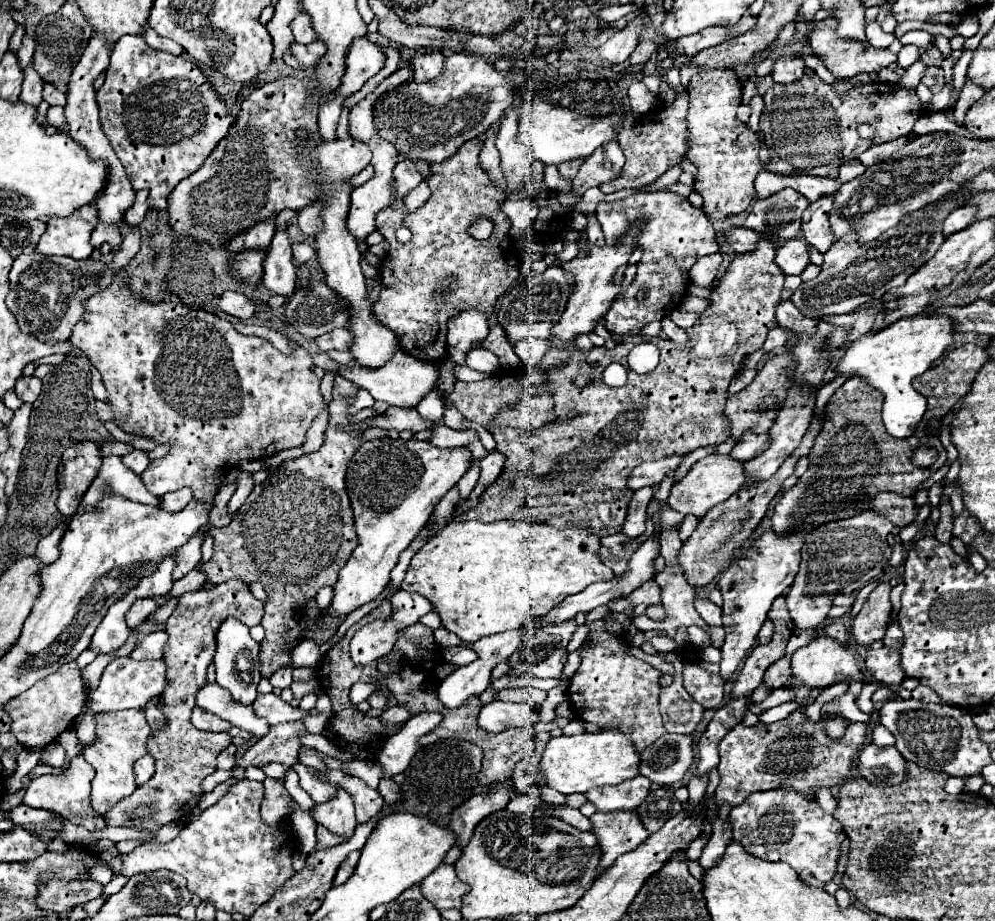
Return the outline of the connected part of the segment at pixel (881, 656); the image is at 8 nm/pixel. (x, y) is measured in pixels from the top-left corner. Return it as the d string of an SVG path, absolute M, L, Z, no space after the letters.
M868 649L866 667L882 685L900 685L904 679L904 671L900 665L900 649Z

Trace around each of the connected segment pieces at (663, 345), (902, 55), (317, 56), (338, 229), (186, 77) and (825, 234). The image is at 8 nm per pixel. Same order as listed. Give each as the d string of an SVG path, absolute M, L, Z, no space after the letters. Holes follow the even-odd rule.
M766 239L758 243L754 253L736 255L710 295L714 307L700 315L702 323L692 329L698 333L690 335L692 339L686 345L638 335L624 337L624 343L616 345L612 351L594 347L586 357L578 347L572 347L570 365L550 371L550 389L554 389L556 415L562 417L562 423L544 425L544 429L536 429L534 433L524 429L492 429L490 421L494 413L522 393L522 385L514 379L514 371L506 373L506 369L502 369L478 383L458 381L450 395L450 403L456 405L466 419L488 427L496 439L496 449L506 455L500 477L484 491L480 503L460 519L476 519L482 523L516 519L548 523L558 529L576 525L590 529L598 537L620 533L626 521L628 503L634 495L626 483L630 469L648 459L662 459L670 453L690 453L692 449L710 443L724 443L730 437L730 423L724 417L728 385L742 369L744 357L760 349L770 327L776 327L774 309L780 301L784 273L774 257L776 249ZM632 341L658 345L662 351L658 367L648 375L628 371L628 383L624 387L614 389L604 385L600 375L612 361L628 365L626 357L634 347ZM580 371L592 375L592 385L584 389L572 385L572 379ZM570 411L580 411L580 417L566 419L564 415ZM540 461L554 463L550 475L534 473L536 463Z
M906 45L898 53L898 65L900 67L910 67L916 61L916 57L918 57L918 49L914 45Z
M312 41L310 45L292 43L282 59L286 65L294 69L312 69L314 65L318 65L324 53L326 53L326 45L322 45L322 41Z
M350 135L346 139L334 137L332 141L320 141L318 145L310 147L308 153L302 149L302 153L296 155L300 161L300 167L304 169L304 177L310 185L320 185L318 189L318 203L322 203L322 231L314 239L318 263L326 275L326 285L338 293L346 303L348 303L348 319L350 319L350 335L352 335L352 345L350 353L356 361L356 365L366 367L366 369L378 369L386 365L394 353L398 351L398 339L396 335L384 327L372 313L372 303L368 301L368 291L366 291L366 281L362 275L360 267L360 251L356 245L356 237L348 231L346 221L348 221L348 211L350 211L350 193L354 191L350 179L358 175L372 159L372 153L366 143L352 139Z
M124 35L114 47L104 85L96 91L96 103L100 107L102 129L122 161L126 175L134 189L150 189L150 209L164 209L172 189L188 175L192 175L204 159L214 151L218 141L226 137L232 121L226 113L226 105L212 91L204 73L188 59L162 53L146 45L140 35Z
M822 197L822 201L810 203L802 217L802 233L810 245L814 245L822 255L836 243L834 231L830 229L828 213L832 209L834 197Z

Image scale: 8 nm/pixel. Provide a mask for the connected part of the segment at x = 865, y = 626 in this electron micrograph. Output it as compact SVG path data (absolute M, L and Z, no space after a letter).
M880 583L870 595L860 613L854 617L852 637L860 645L872 645L886 633L886 623L890 619L890 585Z

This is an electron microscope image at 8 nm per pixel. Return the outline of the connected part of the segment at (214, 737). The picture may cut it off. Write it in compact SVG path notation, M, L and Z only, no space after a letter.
M232 579L222 585L214 585L210 589L198 589L192 593L184 593L178 601L178 607L166 621L166 633L168 643L164 647L164 663L166 663L166 681L168 687L164 689L160 701L160 709L164 713L166 725L150 735L148 741L148 753L154 757L156 771L150 781L140 785L130 797L118 801L110 811L106 811L104 819L110 827L124 827L132 825L132 821L124 821L124 813L132 811L136 805L162 805L162 817L160 823L150 825L152 829L158 829L166 823L180 821L190 815L190 811L198 805L200 797L204 795L202 781L206 775L216 771L216 757L220 751L224 751L232 737L228 733L210 733L200 731L190 723L190 713L196 705L194 697L196 691L206 683L206 667L214 659L216 649L216 631L228 617L238 619L240 623L254 627L260 625L260 619L264 615L262 601L258 601L246 583Z

